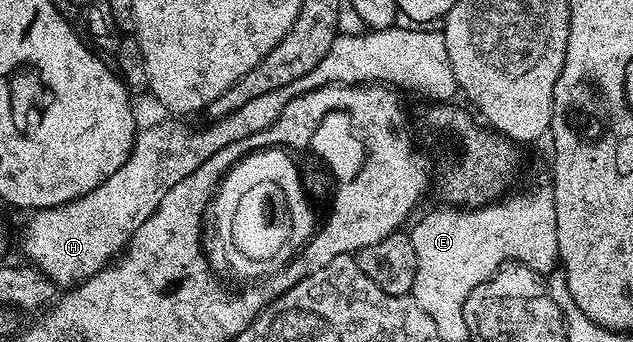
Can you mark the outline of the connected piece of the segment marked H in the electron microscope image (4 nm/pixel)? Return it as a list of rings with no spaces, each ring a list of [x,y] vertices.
[[[397,24],[388,27],[387,30],[368,30],[364,34],[341,33],[330,44],[330,52],[322,56],[322,64],[318,68],[313,68],[311,72],[306,72],[302,80],[294,80],[294,84],[286,84],[282,88],[274,88],[274,92],[266,92],[262,96],[249,100],[247,104],[242,104],[229,114],[219,115],[209,126],[204,126],[201,130],[195,130],[192,126],[187,126],[184,120],[168,120],[172,122],[160,122],[157,126],[148,126],[139,131],[136,135],[136,142],[132,146],[130,156],[122,168],[118,168],[114,179],[116,186],[116,218],[96,218],[96,210],[92,207],[94,201],[93,195],[87,194],[81,198],[75,198],[74,201],[66,203],[64,206],[51,206],[48,210],[38,210],[31,215],[28,222],[28,239],[24,242],[25,252],[32,258],[39,269],[43,270],[57,287],[68,288],[73,284],[79,284],[86,278],[92,278],[99,270],[104,269],[123,251],[124,247],[150,220],[150,216],[162,204],[162,196],[178,184],[178,180],[186,180],[198,164],[210,160],[214,152],[226,148],[226,144],[234,144],[234,140],[246,140],[246,136],[254,136],[266,128],[273,126],[282,116],[282,108],[290,104],[298,96],[302,96],[311,90],[317,90],[323,86],[358,86],[361,84],[387,84],[389,87],[397,88],[401,86],[404,90],[417,90],[420,94],[432,98],[433,103],[448,104],[453,101],[452,97],[457,97],[458,87],[454,80],[454,68],[450,68],[450,56],[446,52],[446,40],[439,29],[434,28],[410,28],[407,30],[404,24]]]

